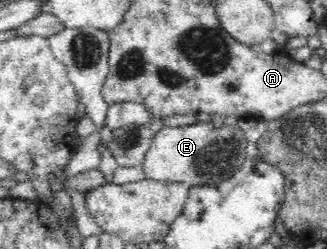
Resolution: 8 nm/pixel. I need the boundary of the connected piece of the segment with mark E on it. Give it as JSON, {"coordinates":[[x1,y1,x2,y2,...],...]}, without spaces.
{"coordinates":[[202,118,201,122,186,127,167,126,159,130,142,161,141,168,144,177,159,182,183,183,190,188,195,185,217,187,223,181,230,179,246,161,245,148,247,143,240,128,228,127,222,122,220,122,221,127,217,128,216,122,209,122,206,118]]}

